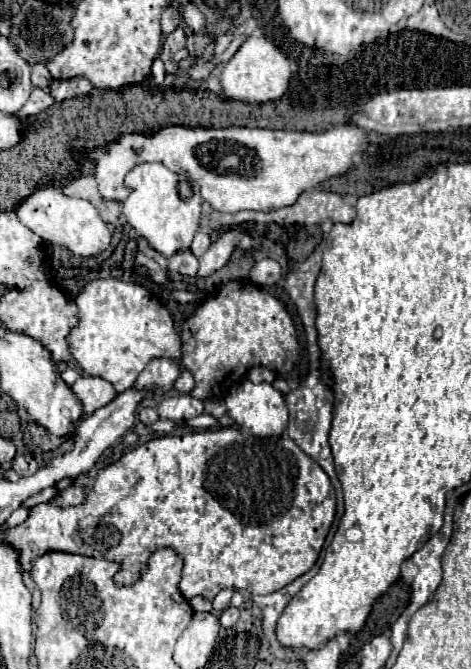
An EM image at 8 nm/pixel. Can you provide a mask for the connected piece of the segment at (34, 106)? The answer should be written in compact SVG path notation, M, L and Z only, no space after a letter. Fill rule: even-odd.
M35 88L35 90L31 92L31 98L27 100L27 104L19 110L19 114L21 114L21 116L33 116L33 114L39 114L39 112L47 110L53 102L55 102L55 100L51 98L51 94L47 94L47 92L41 90L41 88Z

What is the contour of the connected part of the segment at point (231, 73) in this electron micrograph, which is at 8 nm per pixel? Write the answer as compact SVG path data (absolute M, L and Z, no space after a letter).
M255 36L245 38L237 54L227 62L227 66L221 72L223 96L227 100L239 100L249 104L265 104L271 100L279 100L289 88L289 80L291 80L289 60L269 40Z

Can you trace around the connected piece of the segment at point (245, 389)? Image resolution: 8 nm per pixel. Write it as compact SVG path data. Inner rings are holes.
M251 380L239 382L235 388L231 388L229 396L225 398L225 406L227 406L227 414L239 424L239 428L247 430L253 436L279 436L287 426L289 412L283 394L267 382L261 384L253 384Z

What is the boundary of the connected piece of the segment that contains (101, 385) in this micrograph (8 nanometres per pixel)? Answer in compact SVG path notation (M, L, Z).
M81 376L73 386L75 396L83 402L83 410L85 414L93 414L95 410L107 406L115 396L115 388L111 382L103 380L103 378L95 378L95 376Z

